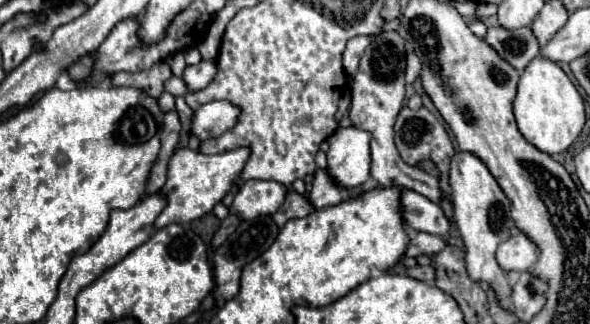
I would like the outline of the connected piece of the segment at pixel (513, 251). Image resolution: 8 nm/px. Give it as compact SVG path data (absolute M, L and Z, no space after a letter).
M519 233L507 243L499 245L497 261L505 271L529 271L539 259L539 247L525 235Z

